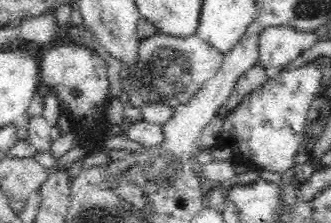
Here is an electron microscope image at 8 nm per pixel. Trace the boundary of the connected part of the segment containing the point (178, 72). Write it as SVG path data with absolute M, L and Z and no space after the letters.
M158 33L140 43L139 77L141 81L149 83L151 79L155 90L159 91L161 101L175 108L190 102L190 99L198 94L220 70L224 62L222 53L196 35L179 39Z

